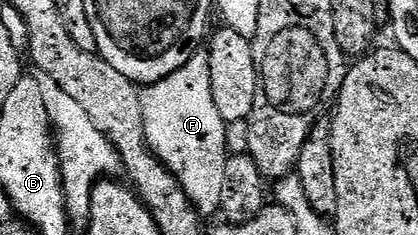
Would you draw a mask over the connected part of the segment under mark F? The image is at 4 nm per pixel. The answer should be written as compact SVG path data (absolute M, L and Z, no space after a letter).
M198 54L175 74L141 92L145 119L145 137L153 155L179 182L179 186L202 217L209 218L221 206L223 170L227 159L225 119L215 106L211 94L211 70L208 55Z

